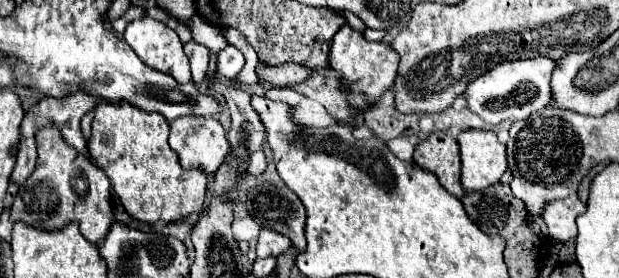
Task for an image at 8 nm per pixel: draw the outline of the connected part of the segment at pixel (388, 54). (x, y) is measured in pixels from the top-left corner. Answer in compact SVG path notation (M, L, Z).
M344 24L332 38L332 50L330 50L330 66L342 74L344 86L350 90L350 102L356 108L366 108L368 102L376 100L382 92L386 92L398 74L398 54L392 50L392 46L384 42L370 42L360 32Z

